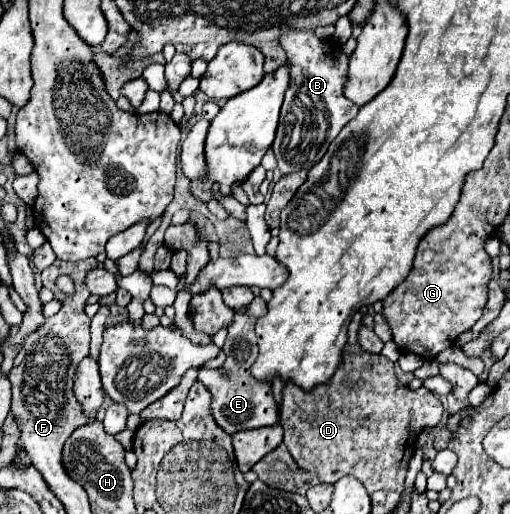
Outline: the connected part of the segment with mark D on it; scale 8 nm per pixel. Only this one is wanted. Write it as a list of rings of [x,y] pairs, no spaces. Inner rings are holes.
[[[356,313],[348,325],[348,341],[342,351],[342,367],[338,367],[330,383],[318,385],[314,387],[314,391],[302,391],[302,387],[298,387],[296,383],[284,385],[282,405],[280,405],[280,425],[284,427],[284,445],[288,447],[298,467],[318,477],[320,483],[336,483],[344,475],[354,475],[366,485],[366,491],[370,495],[382,489],[402,493],[406,467],[414,453],[418,431],[422,433],[424,427],[440,423],[442,403],[426,387],[420,387],[418,391],[404,387],[394,373],[394,363],[390,363],[382,355],[366,353],[358,345],[358,327],[362,325],[360,319],[362,315]]]

